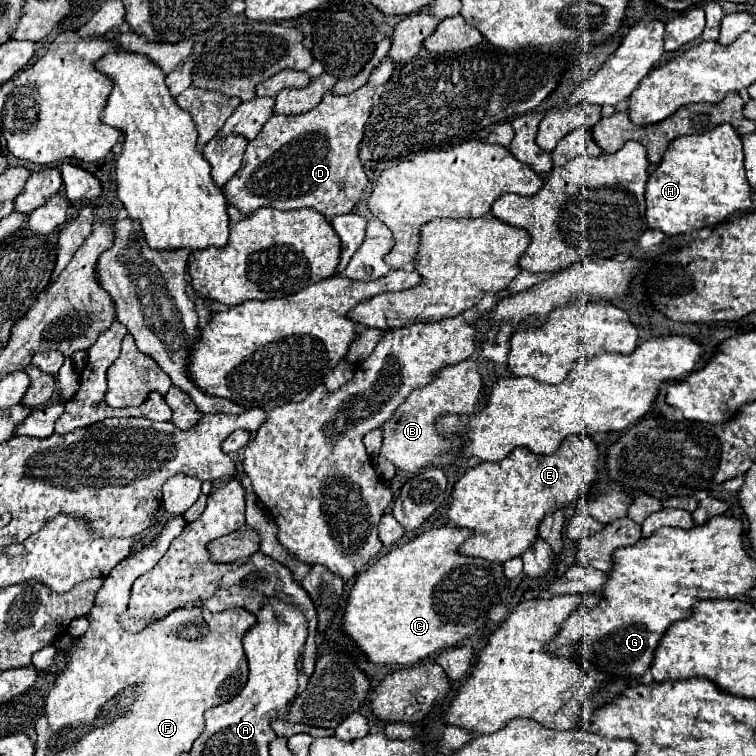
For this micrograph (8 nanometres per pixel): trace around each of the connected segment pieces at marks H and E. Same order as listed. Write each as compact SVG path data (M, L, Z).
M727 123L717 125L713 131L701 135L689 135L675 139L665 151L661 163L651 171L647 181L647 225L649 229L661 229L665 235L693 233L703 227L713 227L737 211L751 207L751 187L747 185L741 137Z
M571 435L553 455L535 455L529 453L529 449L519 447L501 461L487 461L471 467L455 483L453 503L447 511L457 527L471 527L475 531L459 551L499 563L523 555L537 537L539 521L543 521L551 509L563 509L577 503L597 481L599 457L597 441L583 435Z

